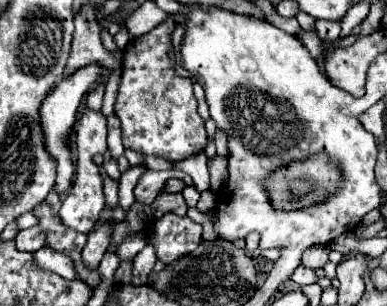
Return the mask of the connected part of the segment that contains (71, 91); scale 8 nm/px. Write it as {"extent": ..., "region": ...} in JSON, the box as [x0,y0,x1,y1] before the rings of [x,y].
{"extent":[40,64,102,194],"region":[[[90,64],[86,68],[80,68],[78,72],[74,72],[70,78],[60,80],[56,90],[52,94],[46,96],[46,100],[42,102],[40,114],[42,114],[42,128],[46,134],[46,148],[50,154],[54,154],[54,158],[58,160],[58,174],[56,174],[56,184],[54,184],[54,192],[56,194],[64,194],[70,188],[70,182],[74,180],[74,164],[72,164],[72,156],[70,156],[70,148],[64,144],[62,136],[70,134],[72,124],[76,122],[76,110],[80,106],[82,96],[86,96],[102,78],[102,68],[98,64]]]}

